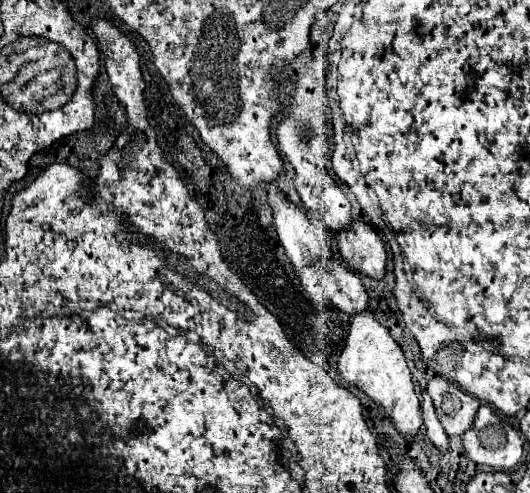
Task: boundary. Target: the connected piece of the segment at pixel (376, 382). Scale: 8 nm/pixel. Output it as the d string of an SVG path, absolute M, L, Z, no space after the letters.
M369 308L367 312L359 312L359 316L353 316L349 324L351 330L347 346L339 358L339 374L347 384L357 384L359 390L363 390L369 398L377 400L377 404L385 408L385 414L391 416L391 422L405 438L413 438L415 432L419 432L423 420L421 420L421 404L419 398L415 396L411 372L403 350L393 340L389 330L377 322L373 310Z

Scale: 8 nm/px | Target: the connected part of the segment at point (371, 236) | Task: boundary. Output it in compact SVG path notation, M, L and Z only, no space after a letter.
M361 218L351 220L351 228L345 228L343 232L337 232L337 248L343 256L343 262L361 274L367 274L371 278L383 278L385 276L385 246L379 234L371 224L365 224Z

